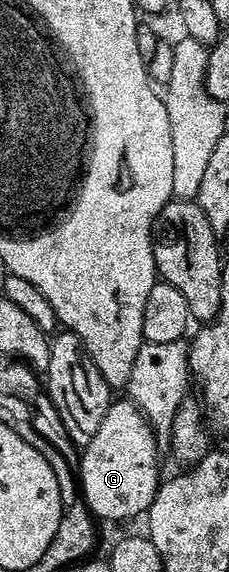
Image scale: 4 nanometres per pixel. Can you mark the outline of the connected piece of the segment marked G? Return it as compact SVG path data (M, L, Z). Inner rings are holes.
M130 400L112 401L107 407L105 416L101 420L101 428L89 440L87 446L82 447L81 457L77 463L77 482L81 487L81 498L88 510L96 519L108 518L111 522L119 522L122 518L135 518L146 515L153 504L155 493L159 490L161 475L159 475L159 454L155 433L147 418L138 406Z

